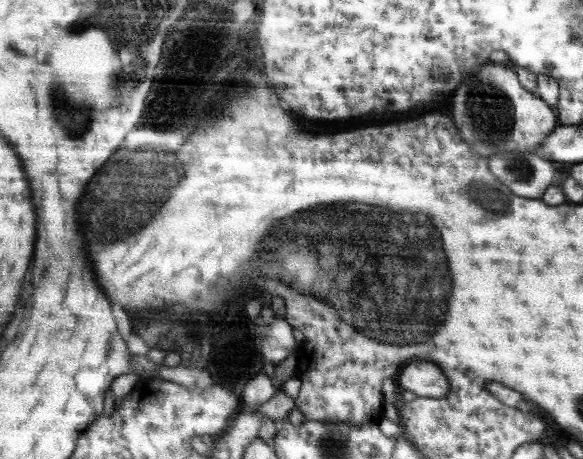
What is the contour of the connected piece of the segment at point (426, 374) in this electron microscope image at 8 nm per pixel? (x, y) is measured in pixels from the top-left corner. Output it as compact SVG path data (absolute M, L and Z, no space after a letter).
M409 363L407 368L401 368L398 375L398 386L413 392L417 397L443 398L449 394L447 376L433 364Z

